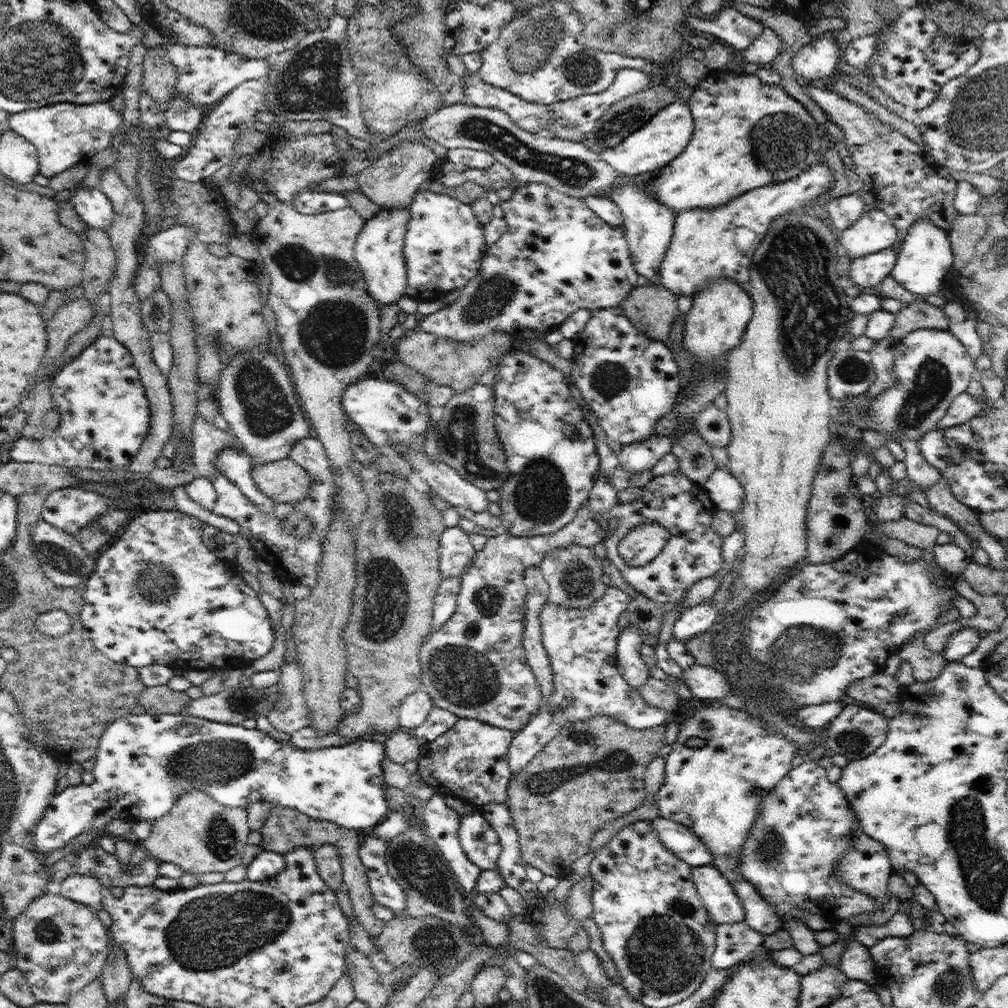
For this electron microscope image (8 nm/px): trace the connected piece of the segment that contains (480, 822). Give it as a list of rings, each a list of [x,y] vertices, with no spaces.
[[[477,810],[466,816],[459,816],[459,823],[458,839],[466,857],[482,871],[498,870],[501,845],[490,823]]]

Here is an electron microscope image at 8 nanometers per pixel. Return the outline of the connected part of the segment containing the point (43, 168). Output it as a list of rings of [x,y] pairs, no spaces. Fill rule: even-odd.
[[[58,102],[54,105],[10,113],[10,129],[30,141],[37,150],[38,174],[54,178],[67,168],[87,161],[97,152],[111,146],[114,132],[122,124],[122,116],[108,102],[74,104]]]

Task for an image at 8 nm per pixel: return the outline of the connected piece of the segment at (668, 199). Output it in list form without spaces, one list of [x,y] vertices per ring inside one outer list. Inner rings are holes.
[[[725,67],[712,69],[698,83],[688,104],[694,118],[694,136],[672,162],[660,169],[658,176],[646,188],[652,197],[670,207],[674,213],[726,205],[752,188],[796,177],[817,162],[816,152],[820,148],[822,127],[796,98],[786,92],[781,83],[768,83],[762,73],[744,72],[738,75],[727,71]]]

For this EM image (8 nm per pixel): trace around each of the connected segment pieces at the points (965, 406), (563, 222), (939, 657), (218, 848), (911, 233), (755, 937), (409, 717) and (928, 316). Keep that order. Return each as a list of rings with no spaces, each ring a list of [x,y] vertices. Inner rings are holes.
[[[966,391],[958,394],[958,396],[952,400],[952,404],[948,407],[946,415],[936,424],[935,431],[946,432],[948,428],[961,426],[965,422],[968,422],[976,416],[976,414],[981,413],[982,409],[987,406],[986,401],[986,394],[978,398],[971,396]]]
[[[531,182],[526,183],[526,186],[522,188],[515,189],[512,197],[506,201],[501,201],[499,203],[503,210],[504,218],[507,224],[507,228],[500,235],[498,241],[494,242],[486,250],[484,258],[482,258],[482,266],[478,270],[478,274],[466,283],[464,289],[461,290],[460,297],[450,305],[446,305],[438,312],[428,314],[428,316],[422,316],[422,321],[419,322],[419,329],[425,332],[436,334],[439,337],[450,338],[455,342],[471,342],[480,336],[487,336],[491,332],[503,332],[503,334],[512,333],[514,328],[530,328],[530,334],[538,334],[543,337],[546,332],[551,332],[552,330],[558,330],[561,323],[570,317],[570,314],[574,313],[576,310],[585,309],[594,310],[610,307],[620,307],[627,295],[636,287],[638,281],[641,280],[638,272],[636,272],[636,267],[630,258],[630,249],[626,240],[626,235],[624,234],[623,225],[612,226],[606,221],[602,220],[598,214],[592,210],[587,203],[576,197],[562,193],[562,191],[550,188],[546,183]]]
[[[916,632],[898,652],[902,660],[908,661],[913,670],[915,680],[926,682],[936,678],[946,666],[948,660],[943,652],[932,652],[924,644],[924,636],[928,632]]]
[[[194,790],[181,794],[163,818],[155,821],[151,834],[142,845],[144,850],[159,862],[172,862],[184,873],[200,876],[208,872],[228,872],[242,864],[246,838],[250,835],[247,811],[242,807],[221,806],[208,793]]]
[[[924,215],[918,217],[912,228],[908,229],[891,274],[898,284],[902,284],[914,295],[934,295],[941,291],[942,282],[946,274],[949,274],[951,266],[953,266],[953,252],[949,233]]]
[[[745,921],[728,924],[715,924],[716,942],[712,955],[712,969],[730,968],[738,965],[740,962],[751,958],[754,950],[763,944],[764,935],[754,930],[754,927],[748,926]]]
[[[422,687],[406,696],[398,711],[400,729],[411,731],[418,728],[428,717],[432,707],[434,707],[434,702]]]
[[[915,300],[895,314],[890,335],[898,340],[914,330],[943,329],[948,331],[950,320],[943,308],[934,307],[925,300]]]

